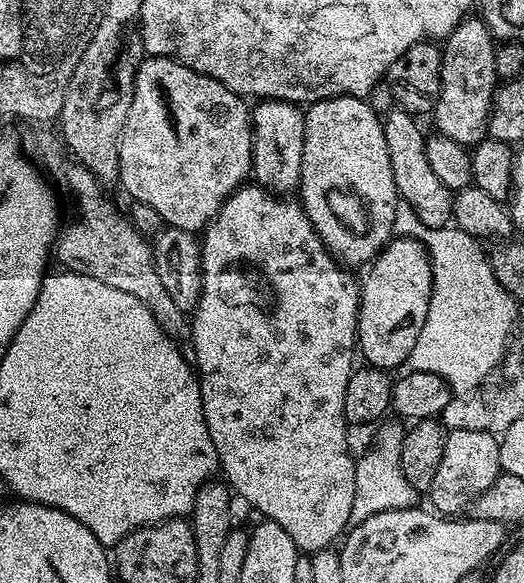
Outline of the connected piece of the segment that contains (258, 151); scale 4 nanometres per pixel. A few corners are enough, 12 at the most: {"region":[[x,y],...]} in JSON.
{"region":[[292,101],[252,106],[252,180],[296,194],[304,112]]}

